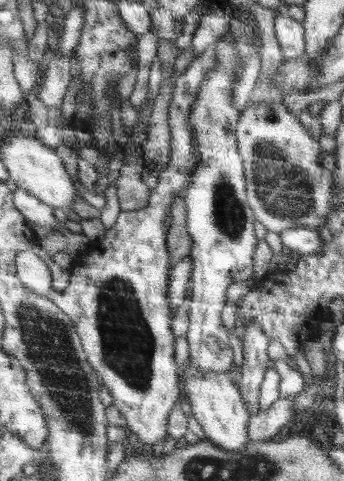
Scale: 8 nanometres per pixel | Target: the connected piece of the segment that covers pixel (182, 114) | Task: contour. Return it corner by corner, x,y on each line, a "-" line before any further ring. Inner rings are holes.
232,20
229,31
225,36
209,45
203,54
194,58
185,72
180,75
173,88
173,97
170,101
168,125
170,126
171,151
167,167
159,173
158,184
151,190
149,203
146,208
137,211
120,211
116,222
105,231
105,236
96,241
97,249
110,256
112,260
90,260
89,256
77,259
70,274
69,285
60,293
51,286
52,279
48,270
41,265
39,256
34,251
22,251
16,258
17,275
30,290
52,299
54,303
65,311
74,322
81,342
85,346
85,353
89,362
102,375
106,388
113,398
113,405
121,411
127,420
127,426
134,432
140,444
152,445
156,450
162,446
166,438
166,424
169,424
170,411
178,402
180,396
180,380
178,368
174,364
174,339
171,331
172,312
169,307
169,254
166,250
167,230
170,224
171,202
176,195
185,196
185,188
189,185
189,178
193,174
193,166
197,164
197,150
193,147
194,127
190,127
192,106
196,104
196,96
200,92
202,81
218,66
218,44
228,41
234,50
235,77
237,82
241,74
244,59
238,48
238,43
232,35

